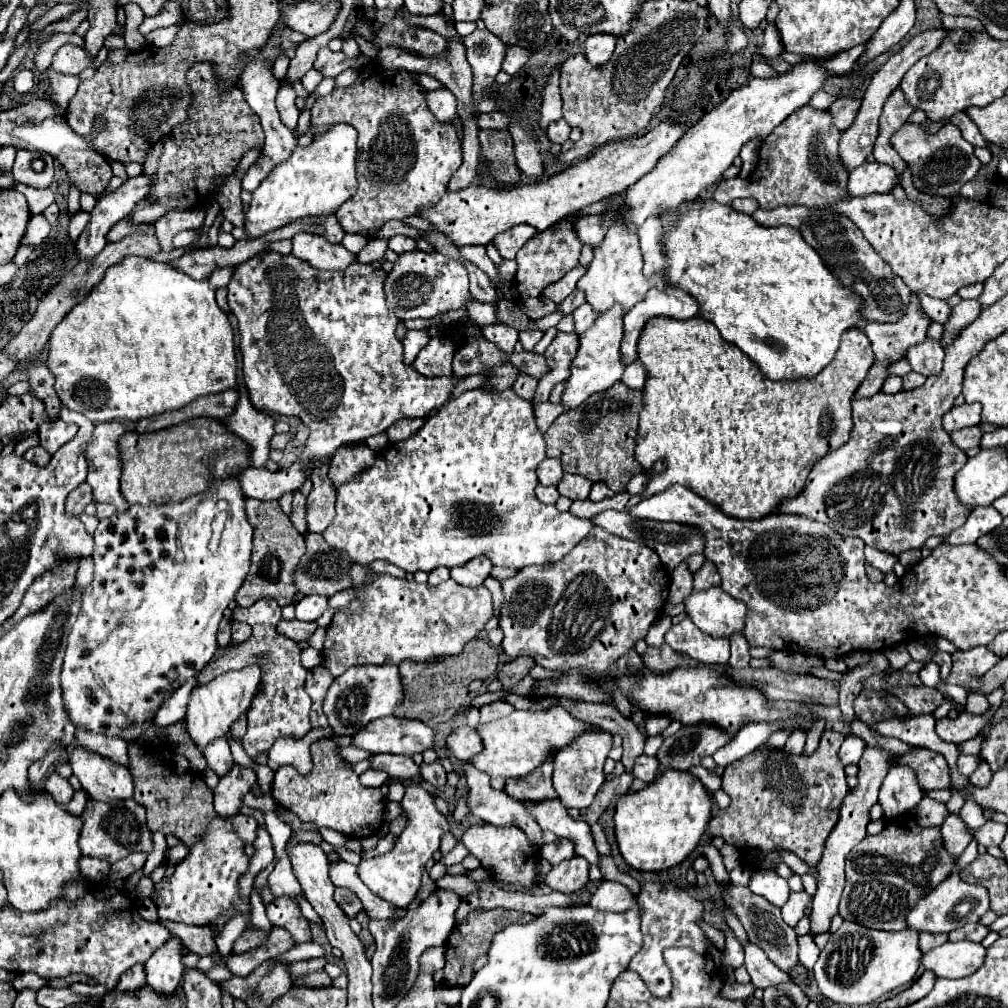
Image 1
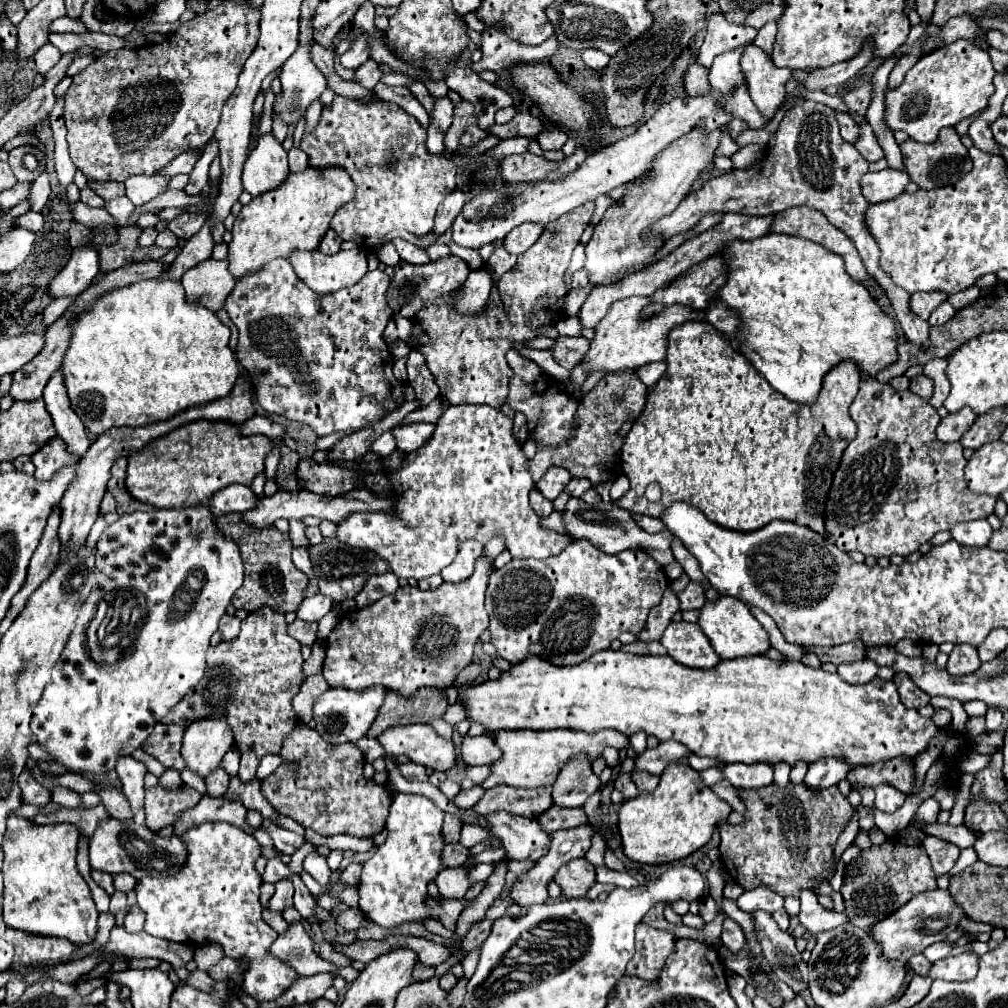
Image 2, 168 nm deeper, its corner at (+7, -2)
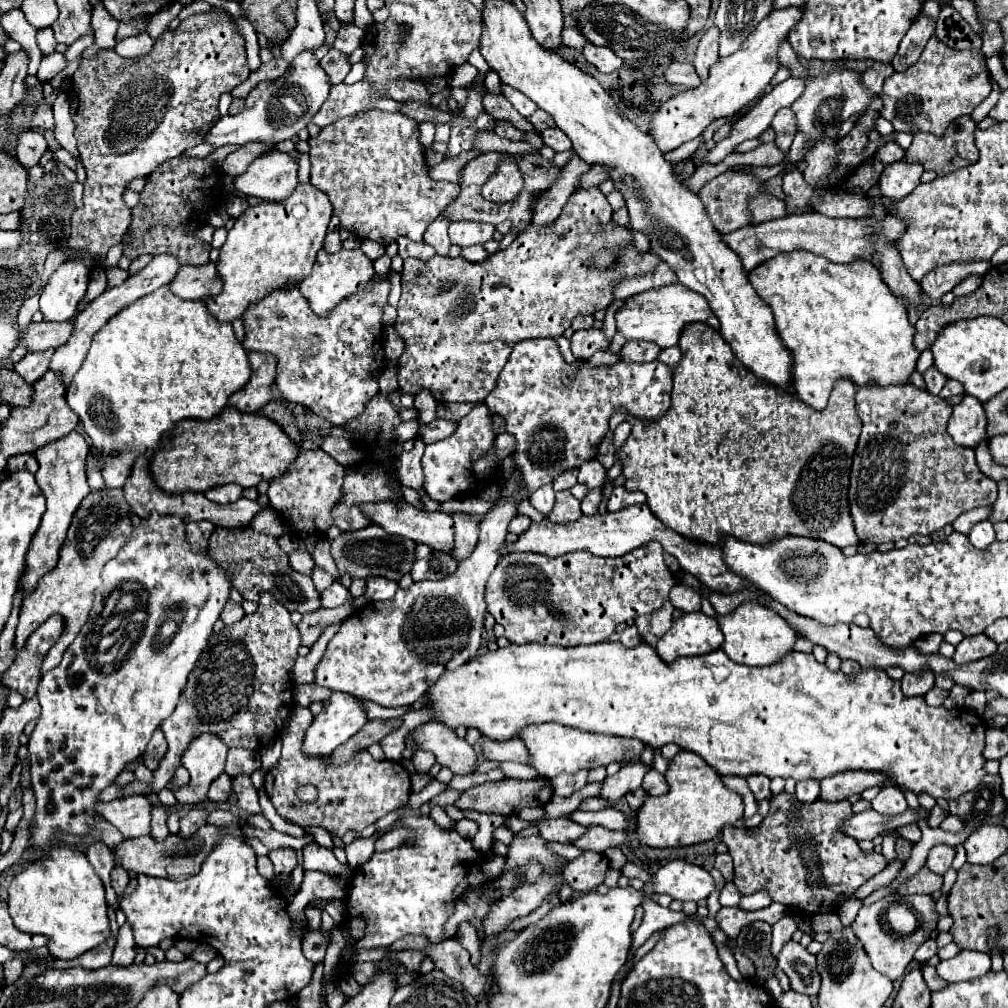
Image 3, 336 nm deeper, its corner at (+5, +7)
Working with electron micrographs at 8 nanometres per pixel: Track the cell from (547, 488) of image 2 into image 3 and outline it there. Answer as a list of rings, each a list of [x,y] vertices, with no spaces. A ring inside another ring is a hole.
[[[569,469],[569,471],[561,473],[561,475],[553,481],[553,489],[555,489],[555,491],[571,489],[575,483],[577,483],[577,469]]]

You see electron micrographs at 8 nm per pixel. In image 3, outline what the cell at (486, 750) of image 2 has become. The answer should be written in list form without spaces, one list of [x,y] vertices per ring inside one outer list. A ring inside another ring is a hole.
[[[509,739],[509,741],[483,741],[483,753],[491,761],[517,761],[517,763],[529,763],[527,747],[521,739]]]

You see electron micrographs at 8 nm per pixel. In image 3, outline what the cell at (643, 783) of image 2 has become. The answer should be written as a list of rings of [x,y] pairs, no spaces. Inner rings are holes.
[[[651,769],[645,779],[643,779],[643,785],[641,785],[649,795],[663,795],[669,791],[669,785],[665,781],[665,775],[657,773],[655,769]]]

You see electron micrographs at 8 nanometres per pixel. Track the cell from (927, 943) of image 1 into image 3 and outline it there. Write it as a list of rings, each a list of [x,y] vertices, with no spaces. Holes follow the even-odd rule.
[[[925,965],[921,971],[923,971],[923,977],[925,977],[925,983],[929,985],[929,989],[931,989],[933,993],[935,993],[935,991],[939,991],[939,989],[943,989],[943,987],[947,987],[947,983],[937,975],[935,967]]]

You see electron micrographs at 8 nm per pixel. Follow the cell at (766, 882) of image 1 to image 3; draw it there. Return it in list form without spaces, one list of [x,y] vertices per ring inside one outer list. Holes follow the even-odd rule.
[[[757,891],[753,895],[741,897],[741,901],[739,901],[739,909],[747,909],[747,911],[759,911],[769,905],[771,905],[771,897],[765,891]]]

